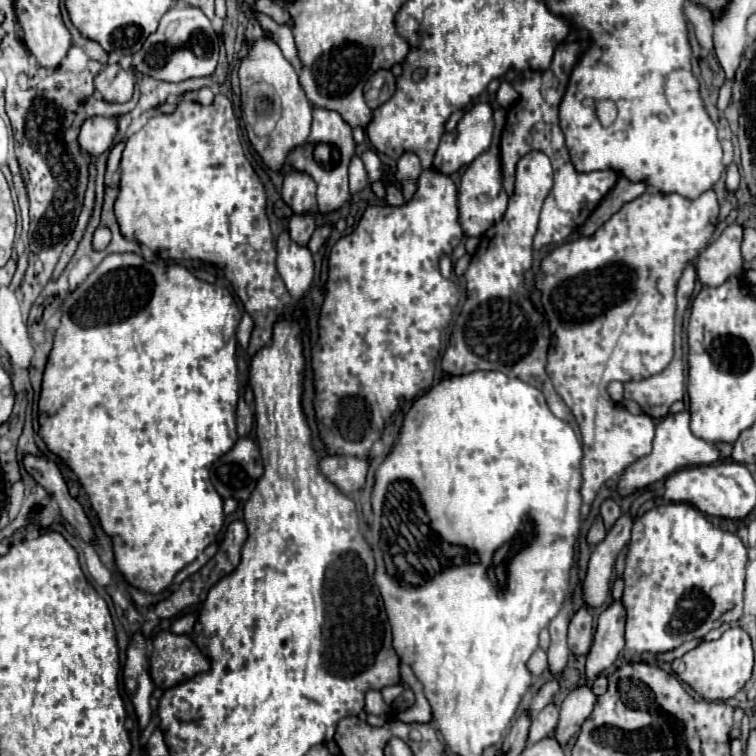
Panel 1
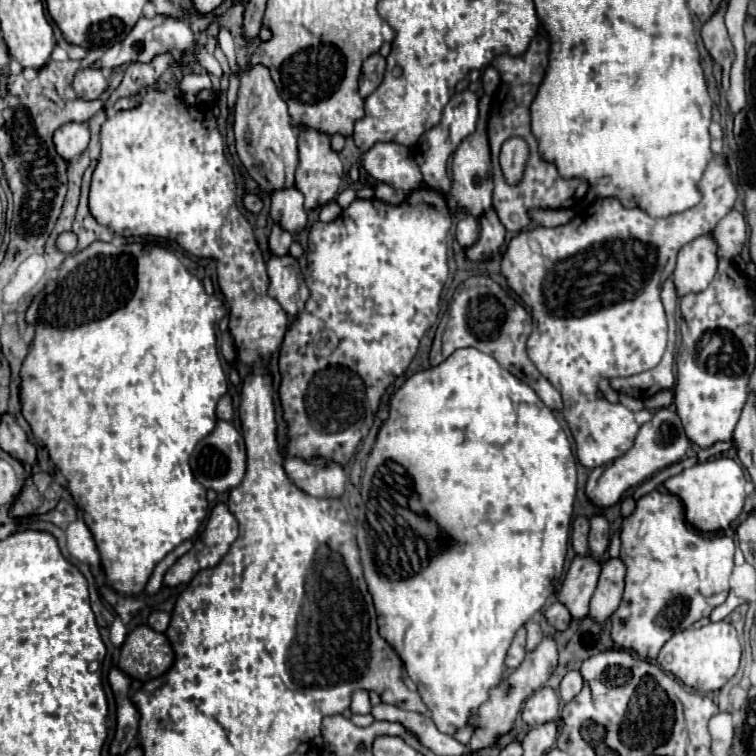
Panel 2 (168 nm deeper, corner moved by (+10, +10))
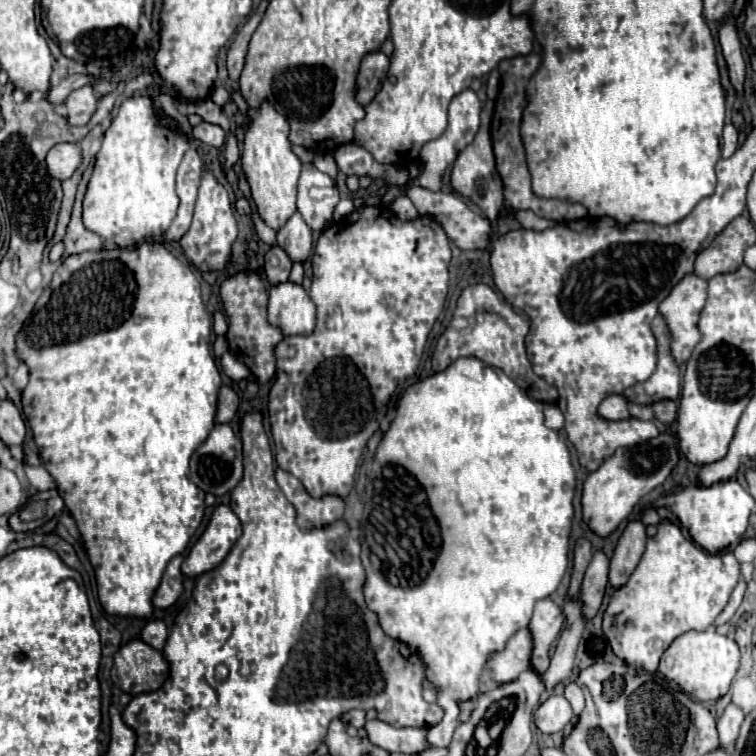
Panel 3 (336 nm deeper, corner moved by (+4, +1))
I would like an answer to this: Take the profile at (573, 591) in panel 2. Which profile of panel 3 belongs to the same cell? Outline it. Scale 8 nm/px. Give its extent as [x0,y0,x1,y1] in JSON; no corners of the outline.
[542,600,584,690]

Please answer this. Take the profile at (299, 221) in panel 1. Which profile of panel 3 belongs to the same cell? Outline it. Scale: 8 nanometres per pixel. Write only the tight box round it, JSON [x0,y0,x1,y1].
[264,246,292,286]

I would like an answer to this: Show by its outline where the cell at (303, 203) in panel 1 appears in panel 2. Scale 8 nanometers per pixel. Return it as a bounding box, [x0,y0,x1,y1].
[270,187,306,233]

